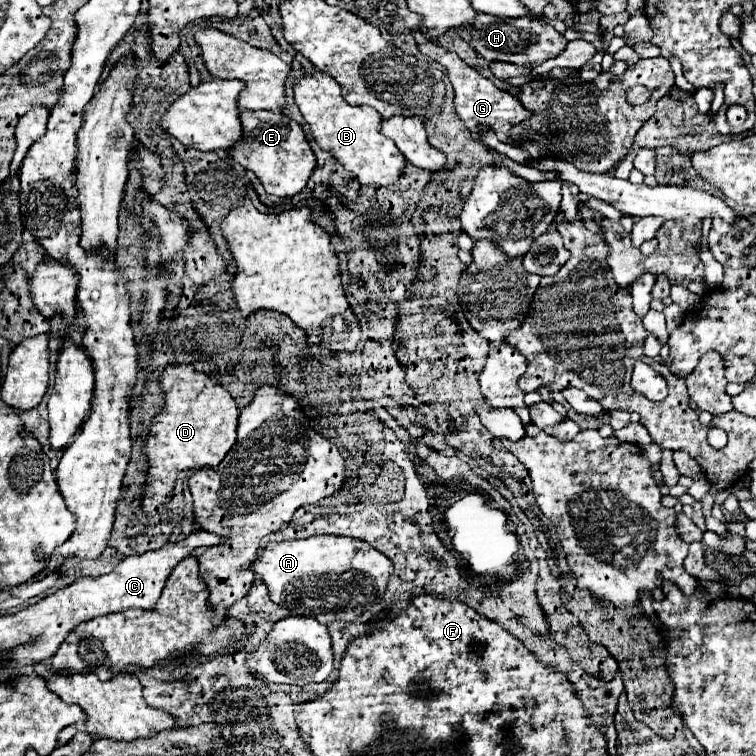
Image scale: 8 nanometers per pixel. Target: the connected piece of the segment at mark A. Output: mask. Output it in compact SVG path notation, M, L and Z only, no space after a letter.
M316 535L300 541L280 541L280 543L272 541L266 545L262 557L250 565L250 569L262 577L274 603L286 607L292 615L314 617L324 625L332 621L354 621L366 609L380 603L382 595L386 593L388 581L394 573L392 561L366 541L336 535Z

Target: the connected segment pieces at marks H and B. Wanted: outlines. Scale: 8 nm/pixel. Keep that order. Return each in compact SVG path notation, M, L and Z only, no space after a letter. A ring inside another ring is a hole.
M480 13L474 21L474 29L470 31L472 31L472 41L470 41L472 49L488 61L508 61L534 69L566 49L564 35L560 35L552 25L542 25L540 21L528 17L510 19L510 17L490 17Z
M322 71L298 79L298 83L294 85L294 99L306 123L310 125L310 133L316 143L334 159L338 159L344 169L352 171L362 185L388 187L400 181L408 161L398 151L396 143L382 135L382 117L378 111L370 107L352 107L350 103L346 103L340 85Z

